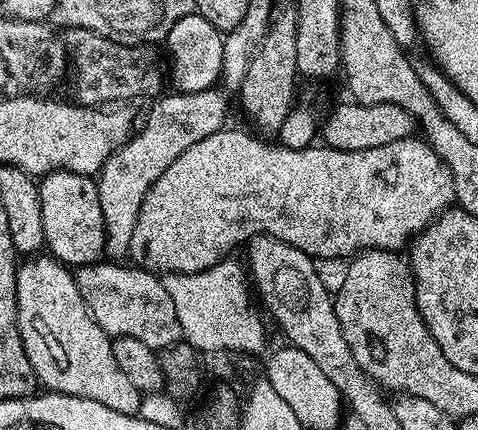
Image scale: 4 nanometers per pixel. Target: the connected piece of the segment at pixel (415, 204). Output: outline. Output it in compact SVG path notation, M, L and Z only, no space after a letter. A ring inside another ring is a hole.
M224 129L213 133L209 137L205 137L205 141L197 141L197 145L193 145L193 149L185 149L185 153L181 153L181 157L177 157L177 161L173 161L173 165L169 165L169 169L165 169L165 173L161 173L161 177L152 185L151 191L145 197L145 201L141 205L141 213L136 219L136 228L132 235L130 258L144 271L152 273L179 272L181 274L193 274L203 271L207 267L213 266L219 260L222 260L228 254L226 253L227 247L233 246L234 243L240 243L240 245L246 244L251 236L260 233L277 237L281 241L285 241L289 245L301 249L306 255L318 257L320 260L322 260L321 258L335 259L338 255L351 257L360 249L398 252L400 250L399 247L406 248L412 237L418 235L420 231L424 231L434 221L435 216L448 210L456 202L455 182L453 181L453 173L449 169L449 165L445 165L443 158L429 146L426 138L423 137L408 137L401 141L389 141L389 145L381 145L373 149L361 149L360 151L342 151L336 147L328 147L326 145L312 145L302 147L301 149L289 149L278 142L275 143L261 143L259 140L246 135L243 131ZM390 167L392 175L391 215L383 216L379 215L378 209L375 208L375 195L371 190L378 185L379 178Z

